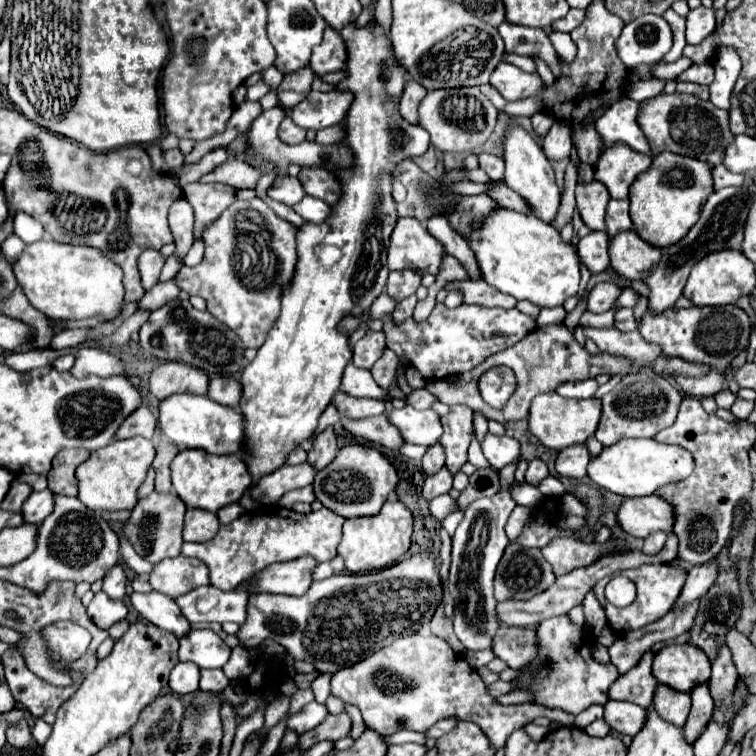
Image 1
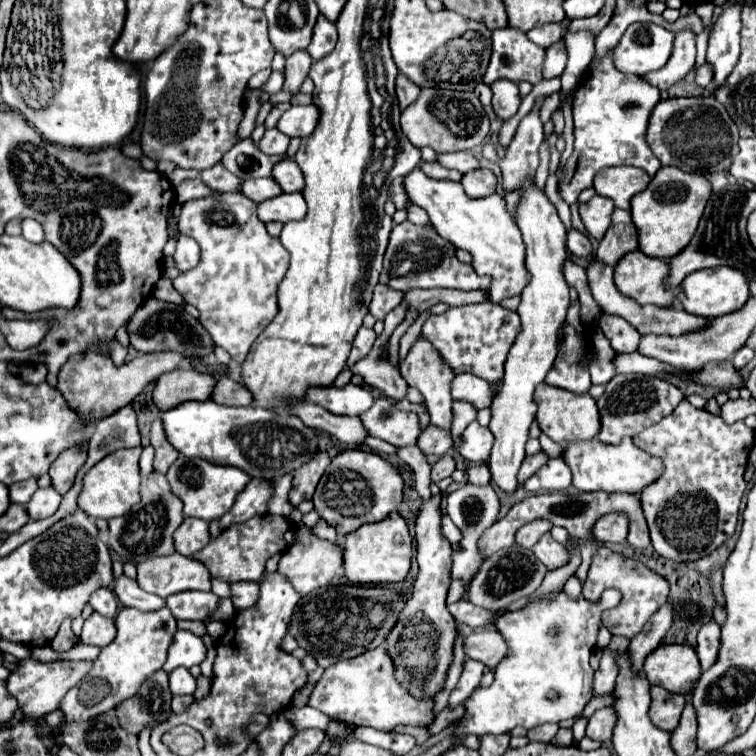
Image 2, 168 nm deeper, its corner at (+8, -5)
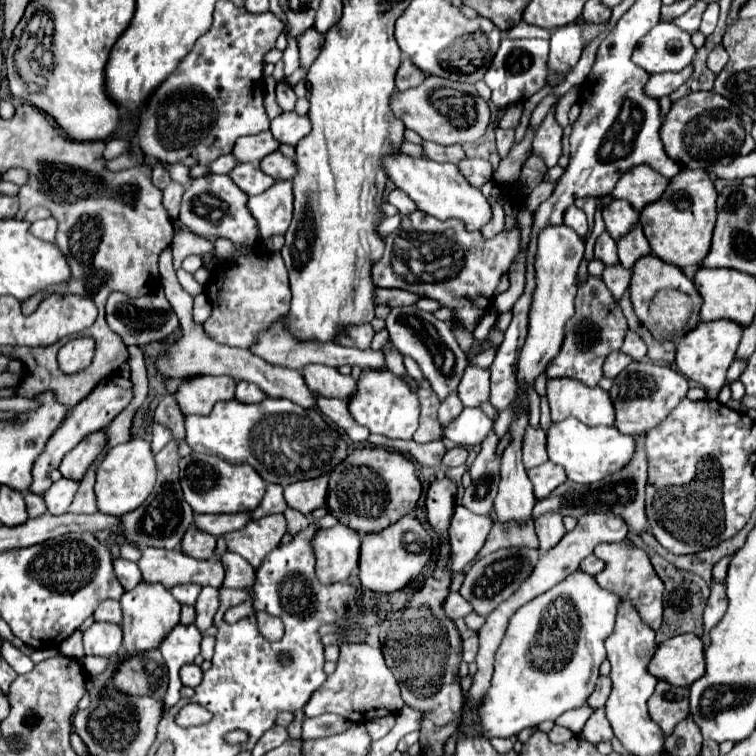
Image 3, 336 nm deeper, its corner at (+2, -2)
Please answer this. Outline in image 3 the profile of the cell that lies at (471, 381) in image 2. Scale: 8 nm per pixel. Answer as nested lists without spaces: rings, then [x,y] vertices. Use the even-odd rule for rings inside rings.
[[[492,348],[492,350],[488,350],[486,354],[482,352],[482,354],[478,354],[476,358],[472,358],[472,360],[470,360],[470,364],[472,364],[472,366],[478,366],[478,368],[490,368],[490,362],[494,360],[494,354],[496,354],[496,350],[494,350],[494,348]]]

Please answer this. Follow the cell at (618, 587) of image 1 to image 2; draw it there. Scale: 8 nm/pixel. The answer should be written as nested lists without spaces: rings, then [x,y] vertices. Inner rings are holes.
[[[560,591],[554,599],[538,599],[518,611],[504,613],[496,621],[496,629],[508,645],[508,653],[494,669],[490,687],[478,687],[464,701],[464,721],[458,721],[454,735],[496,735],[508,733],[514,727],[532,729],[542,723],[558,723],[578,717],[584,705],[592,699],[590,655],[596,649],[602,611],[616,607],[620,593],[604,591],[598,603],[586,603],[586,617],[576,617],[576,599]]]

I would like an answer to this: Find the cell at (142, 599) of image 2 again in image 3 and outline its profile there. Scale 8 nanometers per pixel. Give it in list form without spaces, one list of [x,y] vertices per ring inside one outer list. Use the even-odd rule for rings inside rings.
[[[114,558],[114,572],[124,590],[132,590],[134,586],[138,586],[138,582],[142,582],[142,572],[138,570],[138,566],[124,558]]]

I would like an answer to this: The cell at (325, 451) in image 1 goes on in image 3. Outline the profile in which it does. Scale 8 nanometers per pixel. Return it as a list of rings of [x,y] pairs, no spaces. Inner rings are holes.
[[[322,474],[322,478],[314,480],[294,482],[284,488],[284,498],[290,508],[296,508],[308,516],[312,510],[324,506],[326,486],[328,486],[328,474]]]

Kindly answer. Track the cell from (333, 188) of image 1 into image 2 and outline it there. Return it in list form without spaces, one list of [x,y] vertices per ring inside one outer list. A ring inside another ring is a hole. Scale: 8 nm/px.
[[[294,159],[278,161],[272,169],[272,177],[282,187],[282,191],[288,191],[288,193],[302,191],[302,187],[304,187],[304,177]]]

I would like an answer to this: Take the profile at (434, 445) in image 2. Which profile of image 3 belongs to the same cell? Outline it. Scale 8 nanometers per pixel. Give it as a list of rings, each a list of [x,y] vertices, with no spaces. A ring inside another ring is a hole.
[[[452,392],[440,406],[438,410],[438,422],[442,428],[446,428],[450,424],[450,420],[454,420],[458,414],[462,412],[462,402],[458,400],[458,394]]]

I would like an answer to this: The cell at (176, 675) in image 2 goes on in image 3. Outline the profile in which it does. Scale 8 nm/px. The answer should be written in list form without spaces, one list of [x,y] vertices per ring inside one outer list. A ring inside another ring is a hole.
[[[188,664],[188,666],[184,666],[180,670],[180,678],[182,678],[182,684],[184,686],[196,688],[202,682],[202,670],[196,664]]]

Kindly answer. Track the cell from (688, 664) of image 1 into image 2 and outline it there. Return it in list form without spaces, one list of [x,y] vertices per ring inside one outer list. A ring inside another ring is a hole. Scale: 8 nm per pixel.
[[[660,645],[644,661],[644,673],[650,685],[664,687],[672,693],[690,693],[702,669],[694,647]]]

